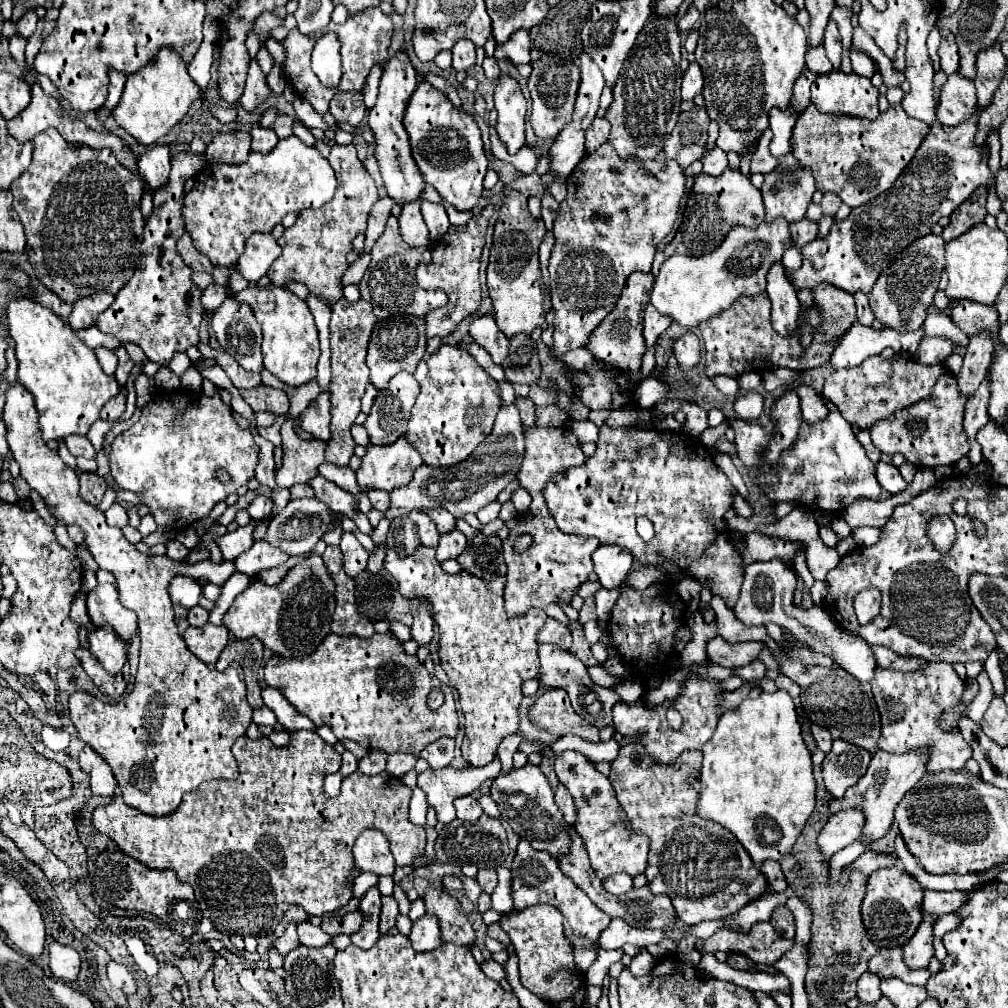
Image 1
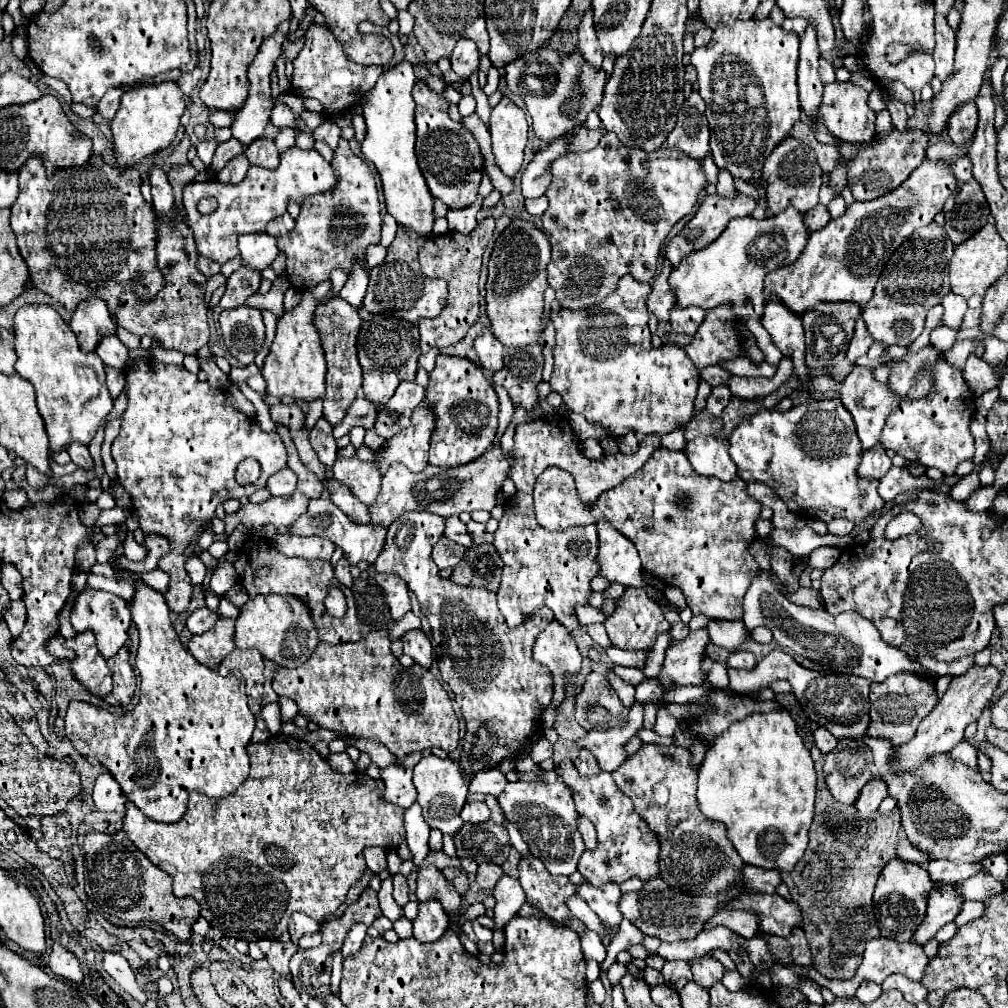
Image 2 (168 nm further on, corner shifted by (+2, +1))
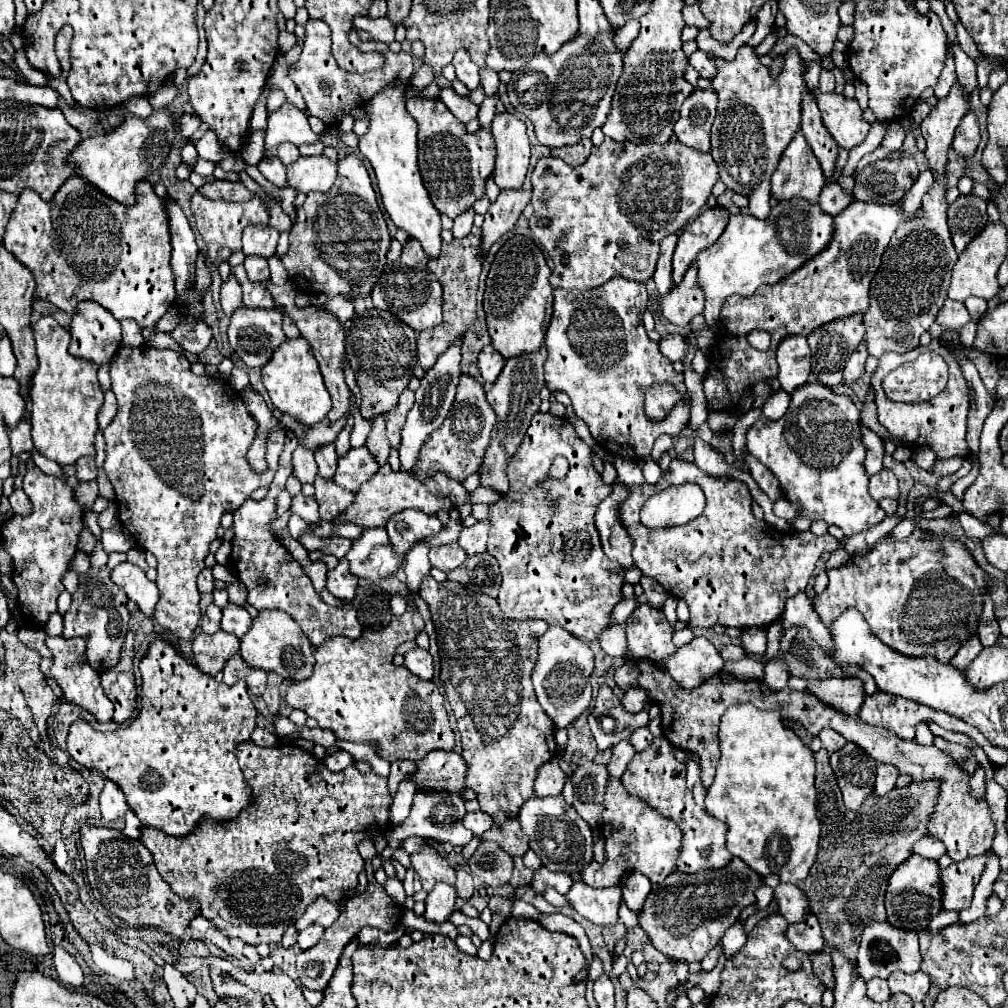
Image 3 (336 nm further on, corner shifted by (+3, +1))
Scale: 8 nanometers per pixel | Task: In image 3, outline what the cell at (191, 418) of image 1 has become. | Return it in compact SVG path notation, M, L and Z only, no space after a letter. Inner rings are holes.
M150 345L118 349L110 367L112 391L118 399L118 415L104 429L106 461L104 471L116 491L122 527L134 535L134 541L154 553L158 559L160 601L154 617L162 629L178 637L190 637L200 621L200 593L196 589L198 571L204 569L208 547L216 539L220 517L226 511L236 511L258 487L268 487L278 469L278 457L284 447L284 433L268 437L268 471L256 475L246 463L246 449L256 435L256 421L248 415L242 395L220 377L196 377L190 371L190 361L172 349L154 349Z

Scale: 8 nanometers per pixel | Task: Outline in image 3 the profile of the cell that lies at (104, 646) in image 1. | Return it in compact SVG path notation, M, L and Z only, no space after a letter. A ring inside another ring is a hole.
M46 637L46 647L52 651L54 655L54 667L52 667L52 675L56 679L56 683L62 687L64 697L70 703L76 703L84 709L88 709L98 721L108 721L112 719L112 711L114 705L110 703L110 699L104 695L102 685L100 685L100 675L90 667L90 663L86 663L86 639L62 639L62 637Z

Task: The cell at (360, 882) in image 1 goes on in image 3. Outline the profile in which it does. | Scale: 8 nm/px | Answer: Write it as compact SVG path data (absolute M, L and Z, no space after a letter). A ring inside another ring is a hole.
M418 791L414 793L414 805L410 815L406 817L406 821L402 825L396 825L390 835L388 835L388 847L382 853L381 867L384 861L390 859L394 853L394 847L402 841L408 839L410 835L418 835L418 837L428 837L428 839L436 839L440 843L450 843L454 847L464 847L466 843L470 843L470 839L474 837L472 831L468 831L462 825L462 817L464 817L466 809L464 809L464 797L462 793L434 793L434 791Z

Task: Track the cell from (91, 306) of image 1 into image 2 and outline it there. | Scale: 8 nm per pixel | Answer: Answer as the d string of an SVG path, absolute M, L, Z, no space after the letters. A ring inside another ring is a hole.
M99 297L81 301L69 325L75 331L83 351L95 351L103 337L117 333L117 325L107 311L107 303L103 303Z

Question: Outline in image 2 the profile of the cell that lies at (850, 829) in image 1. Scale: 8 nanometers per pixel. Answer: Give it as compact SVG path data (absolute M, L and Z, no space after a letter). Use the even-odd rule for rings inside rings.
M873 777L863 789L861 795L855 803L857 807L857 817L859 819L867 819L873 811L879 809L881 801L887 797L887 783L881 777Z

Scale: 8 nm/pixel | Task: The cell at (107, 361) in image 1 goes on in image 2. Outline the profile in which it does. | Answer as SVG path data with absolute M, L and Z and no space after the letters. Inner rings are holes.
M105 367L105 371L107 371L107 389L109 389L111 397L117 399L123 391L123 371L113 369L113 367Z

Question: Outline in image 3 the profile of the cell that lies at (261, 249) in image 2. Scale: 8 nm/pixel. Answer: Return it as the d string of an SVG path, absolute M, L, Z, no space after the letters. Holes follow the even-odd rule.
M250 225L244 229L242 235L242 251L244 255L258 255L258 257L272 257L278 245L278 231L272 227Z

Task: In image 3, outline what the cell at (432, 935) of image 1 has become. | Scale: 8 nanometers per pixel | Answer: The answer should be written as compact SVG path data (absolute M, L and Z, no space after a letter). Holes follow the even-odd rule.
M438 883L426 897L426 911L424 919L430 923L444 923L450 919L454 911L456 889L446 883Z

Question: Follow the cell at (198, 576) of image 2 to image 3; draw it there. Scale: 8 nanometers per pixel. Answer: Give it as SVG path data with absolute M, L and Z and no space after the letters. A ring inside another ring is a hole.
M202 569L198 575L198 591L206 593L206 591L214 591L214 577L212 577L212 569Z

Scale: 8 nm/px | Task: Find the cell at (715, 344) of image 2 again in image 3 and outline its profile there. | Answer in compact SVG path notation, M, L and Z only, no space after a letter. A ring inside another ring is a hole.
M664 333L660 339L660 349L670 361L682 361L688 355L688 341L684 335Z

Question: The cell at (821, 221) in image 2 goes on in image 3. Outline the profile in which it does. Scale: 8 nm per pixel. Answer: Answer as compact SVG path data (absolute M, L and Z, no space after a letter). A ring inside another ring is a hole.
M834 181L834 183L826 183L822 193L820 193L820 199L818 199L818 207L822 213L826 215L838 215L840 211L844 211L850 203L850 195L844 193L844 189Z

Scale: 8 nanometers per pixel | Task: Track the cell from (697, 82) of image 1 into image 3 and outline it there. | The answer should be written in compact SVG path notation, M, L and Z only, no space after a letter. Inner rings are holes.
M702 51L692 53L692 55L688 57L688 61L690 61L690 65L698 71L698 75L700 75L700 77L710 79L710 75L714 75L714 73L716 73L716 67L714 67L714 65L710 65L712 61L710 61L710 59L706 57L706 53L702 53Z

